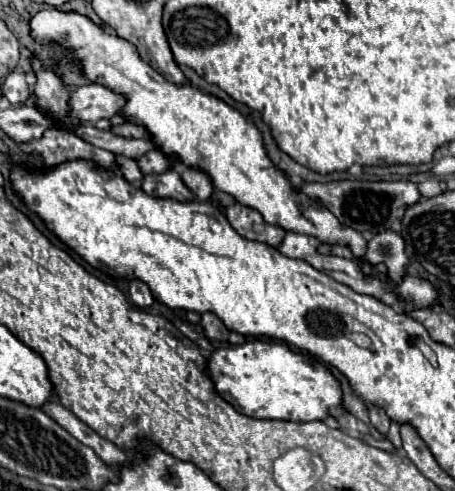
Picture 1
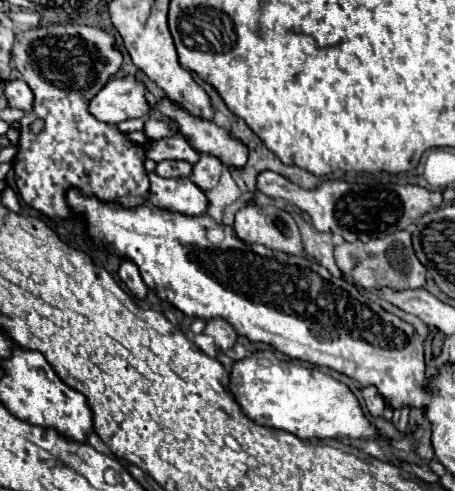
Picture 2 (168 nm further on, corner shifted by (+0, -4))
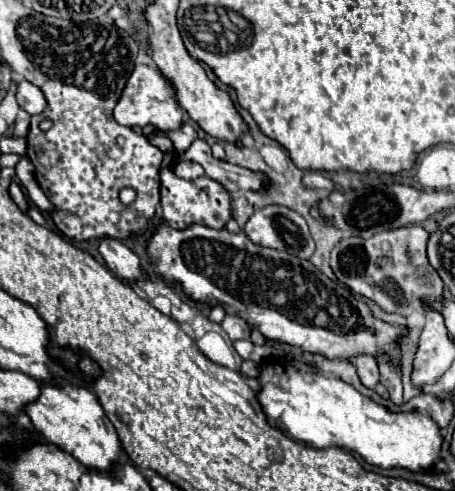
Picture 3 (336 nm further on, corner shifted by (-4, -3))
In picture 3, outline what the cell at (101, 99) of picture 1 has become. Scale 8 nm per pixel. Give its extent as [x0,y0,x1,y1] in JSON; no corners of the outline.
[113,65,183,129]

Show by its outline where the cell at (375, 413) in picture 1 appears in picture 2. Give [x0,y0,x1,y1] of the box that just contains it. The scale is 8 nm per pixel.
[361,386,385,416]

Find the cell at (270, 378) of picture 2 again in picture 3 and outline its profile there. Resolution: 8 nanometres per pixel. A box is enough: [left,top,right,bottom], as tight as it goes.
[257,365,439,471]

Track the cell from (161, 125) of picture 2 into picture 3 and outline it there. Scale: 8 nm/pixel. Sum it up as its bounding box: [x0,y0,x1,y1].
[165,125,197,151]

